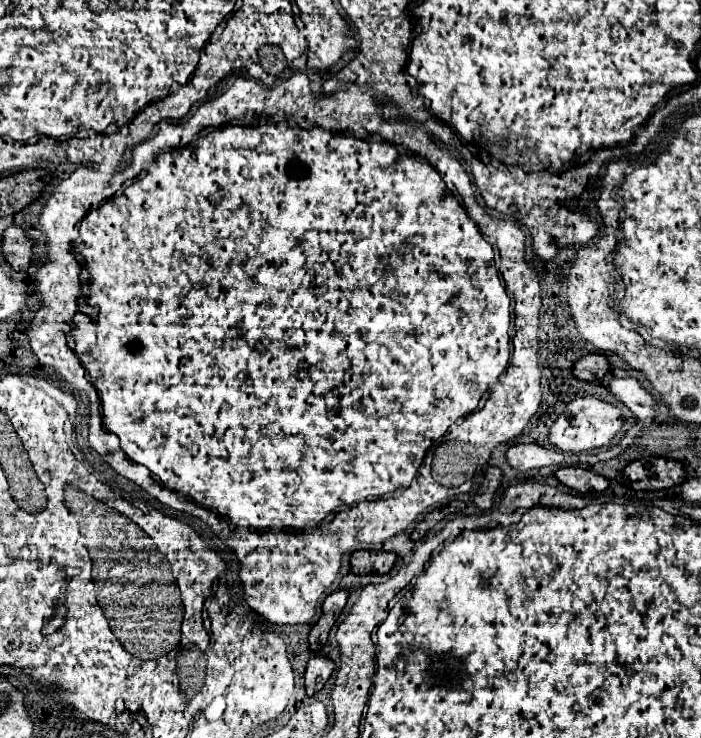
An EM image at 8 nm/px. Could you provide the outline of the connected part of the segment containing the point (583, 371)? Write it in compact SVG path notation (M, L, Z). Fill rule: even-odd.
M586 354L572 364L572 374L584 382L602 380L604 374L608 374L608 360L602 354Z

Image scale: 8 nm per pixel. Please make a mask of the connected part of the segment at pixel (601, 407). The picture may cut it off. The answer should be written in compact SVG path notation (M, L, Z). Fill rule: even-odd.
M586 396L566 404L562 414L548 430L548 440L552 446L556 446L562 452L588 452L592 448L606 446L620 428L622 428L622 416L616 406L594 396Z

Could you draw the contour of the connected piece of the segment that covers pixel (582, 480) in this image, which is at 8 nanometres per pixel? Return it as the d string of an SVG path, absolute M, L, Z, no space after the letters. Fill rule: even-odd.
M558 468L554 472L554 476L558 478L558 482L562 482L564 486L580 492L580 494L586 494L590 490L594 492L602 492L608 488L610 480L604 478L604 476L598 476L590 470L582 470L582 468Z

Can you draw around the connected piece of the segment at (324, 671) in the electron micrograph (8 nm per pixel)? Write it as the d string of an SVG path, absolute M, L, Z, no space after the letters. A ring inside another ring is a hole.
M312 656L306 672L304 672L304 686L306 686L306 694L314 696L316 692L322 690L322 686L326 684L326 680L330 678L334 670L334 662L326 656Z

